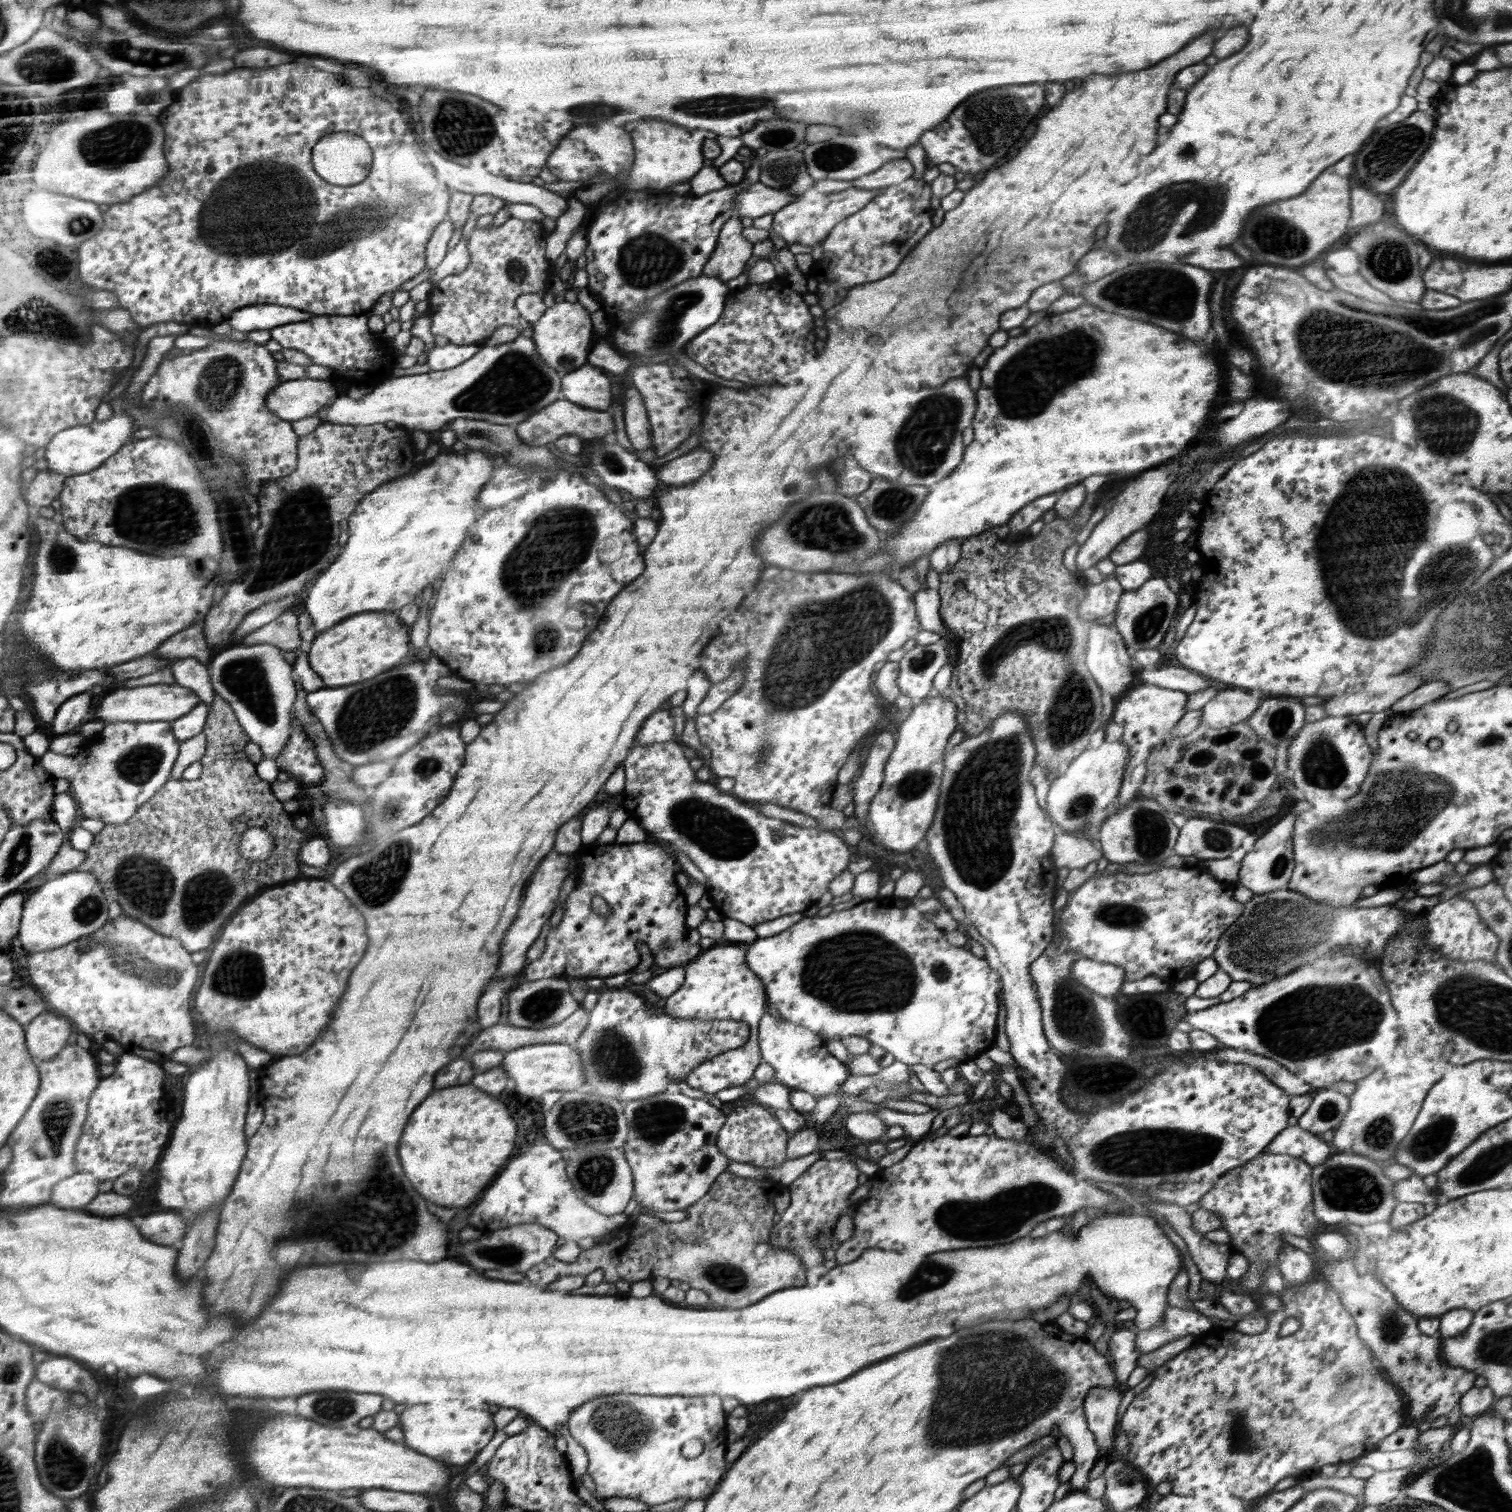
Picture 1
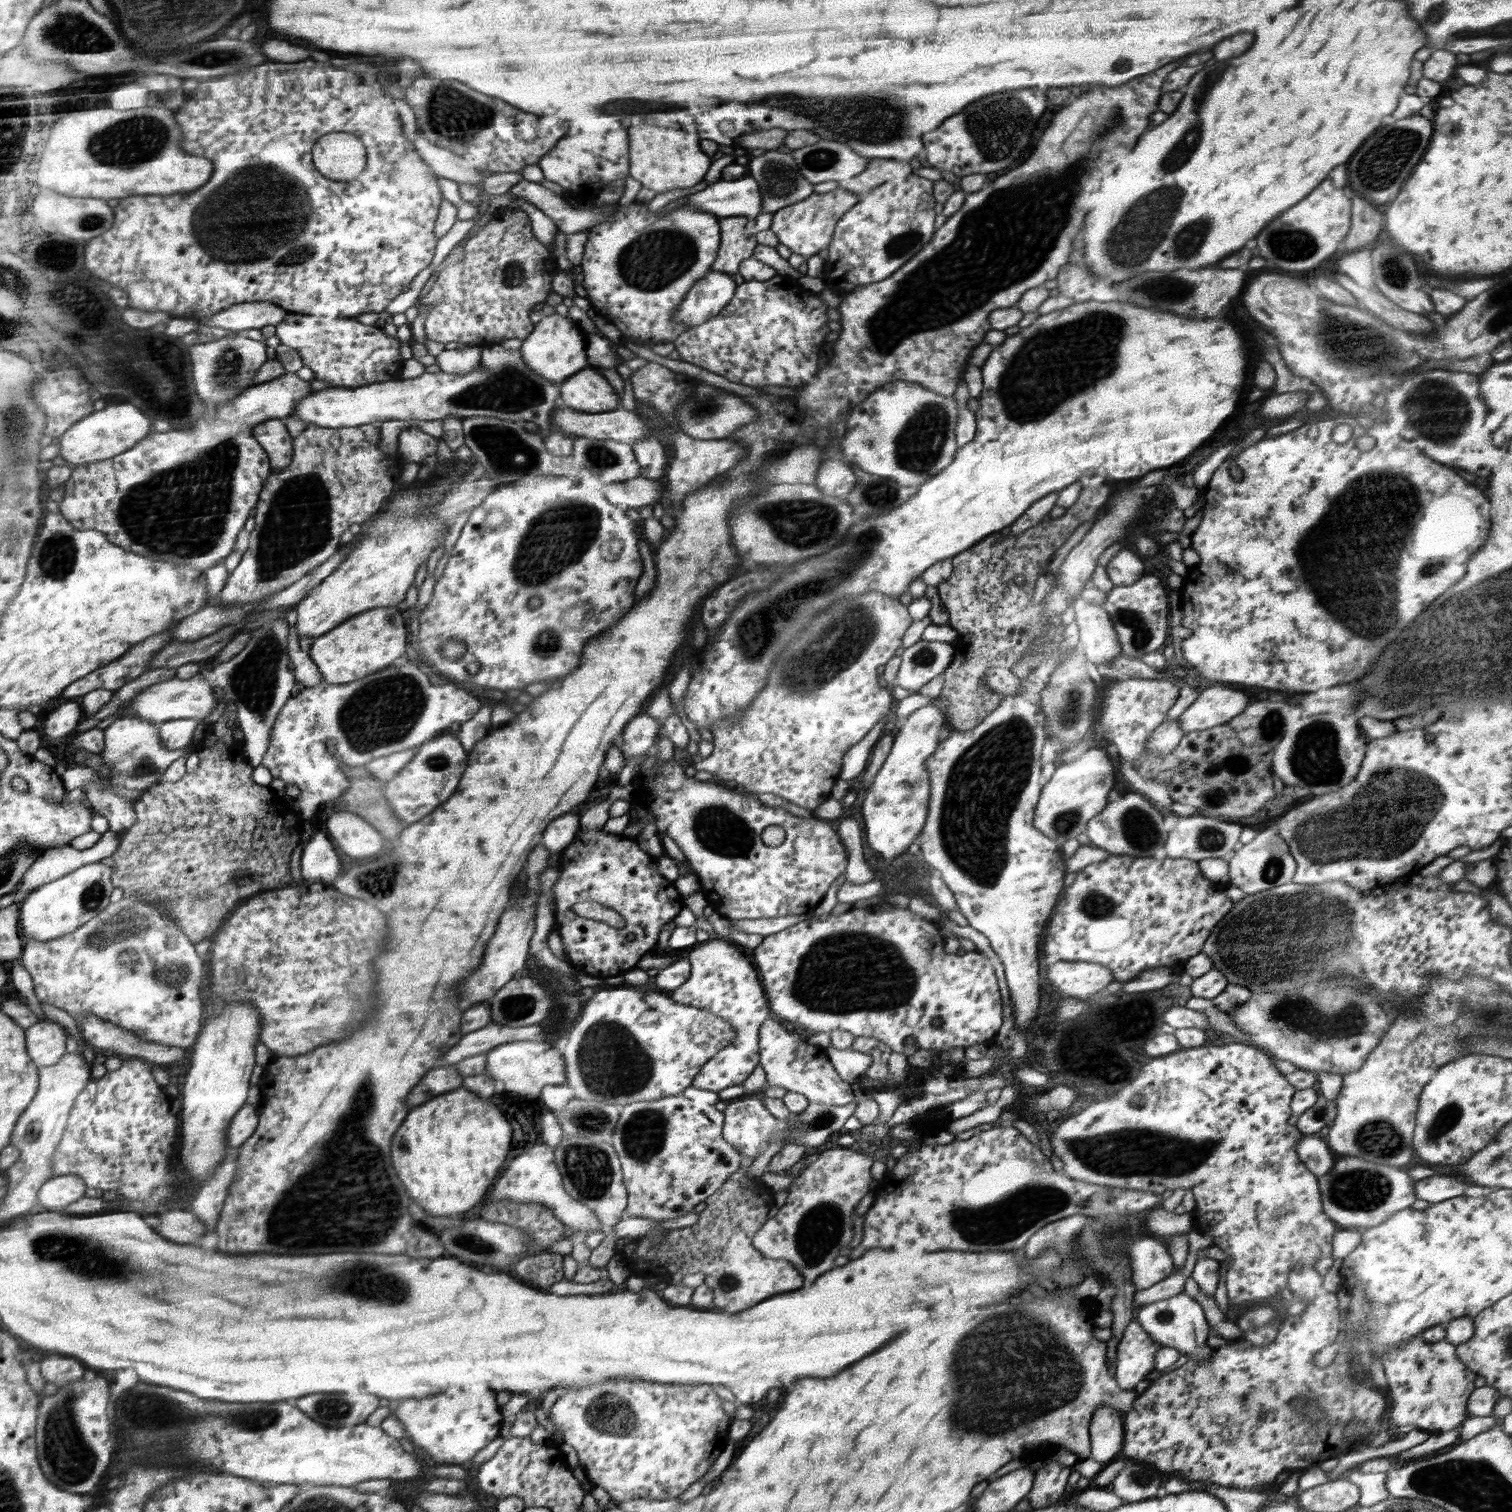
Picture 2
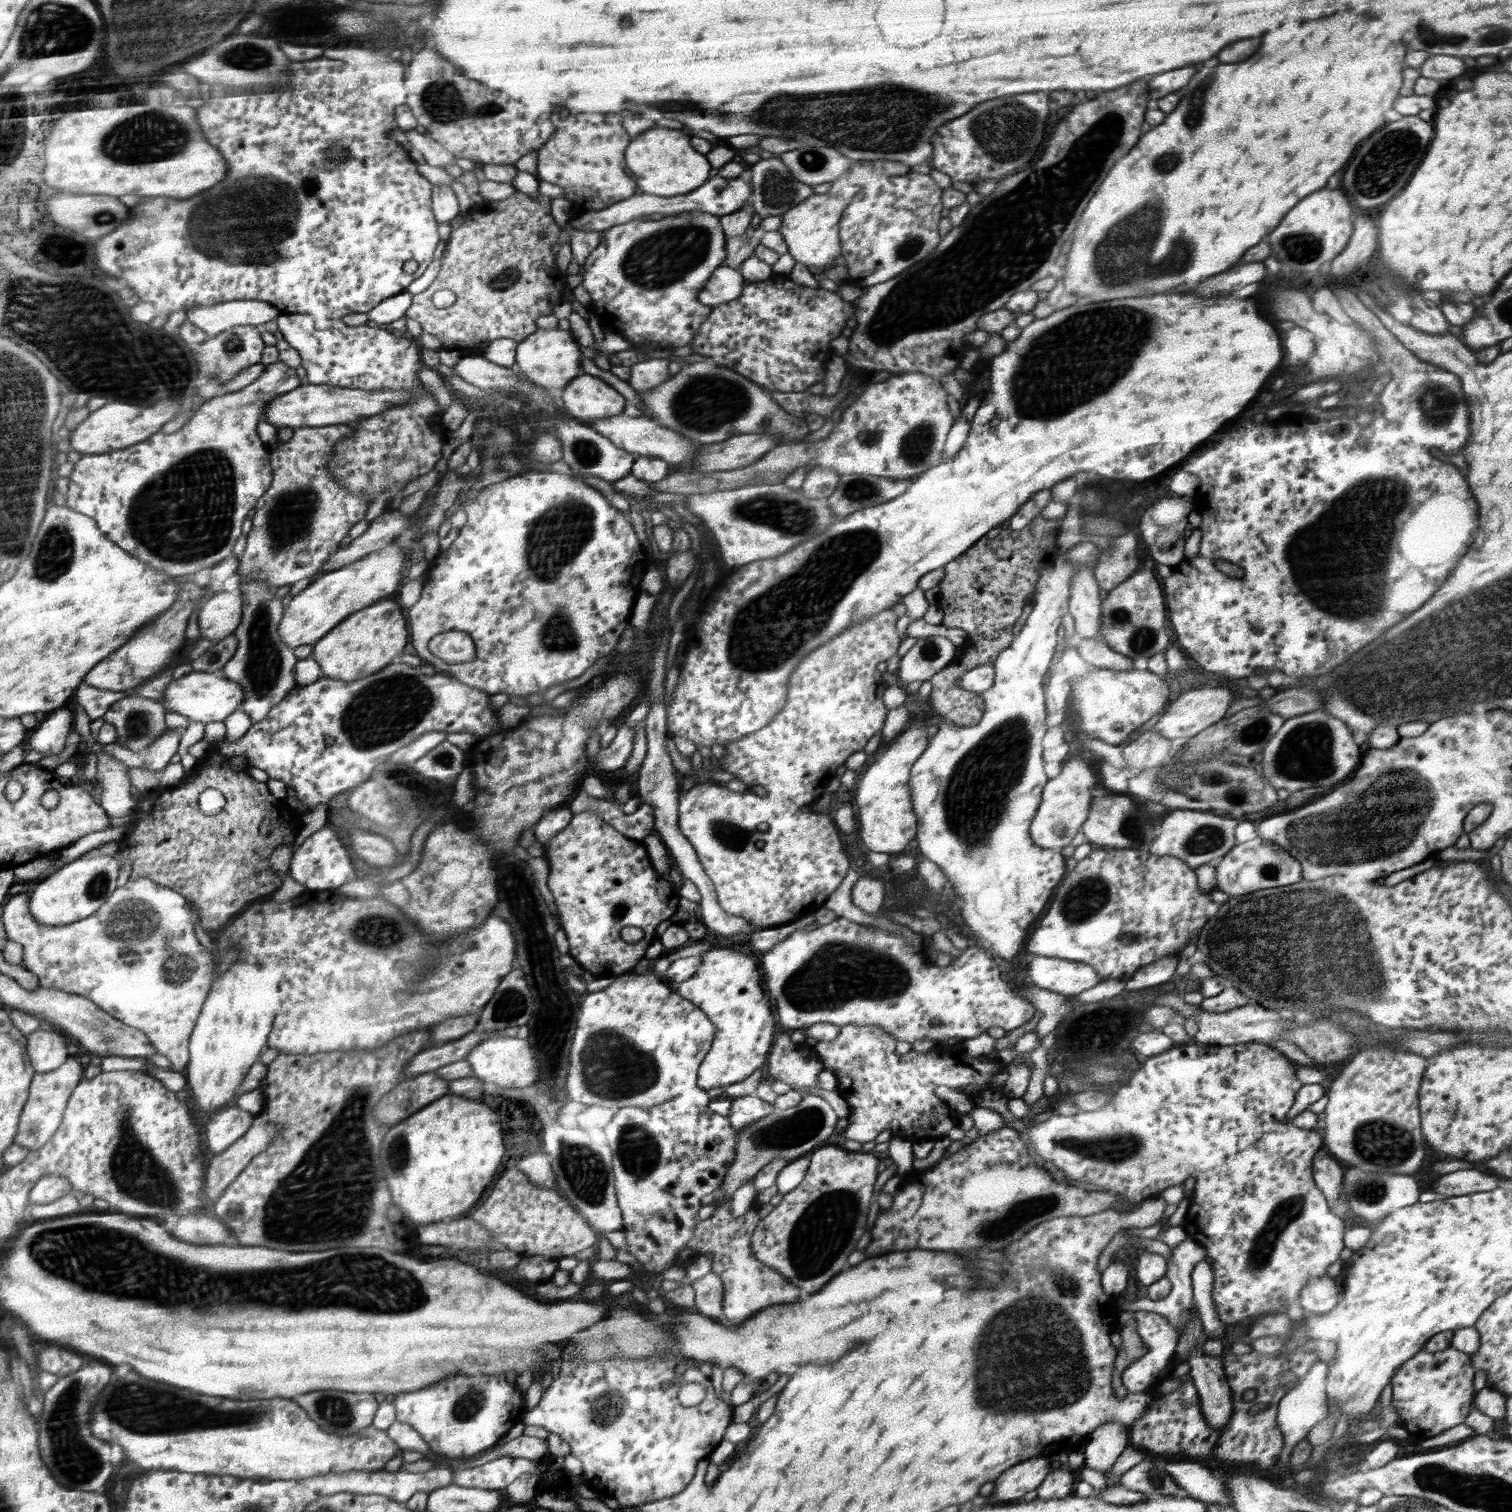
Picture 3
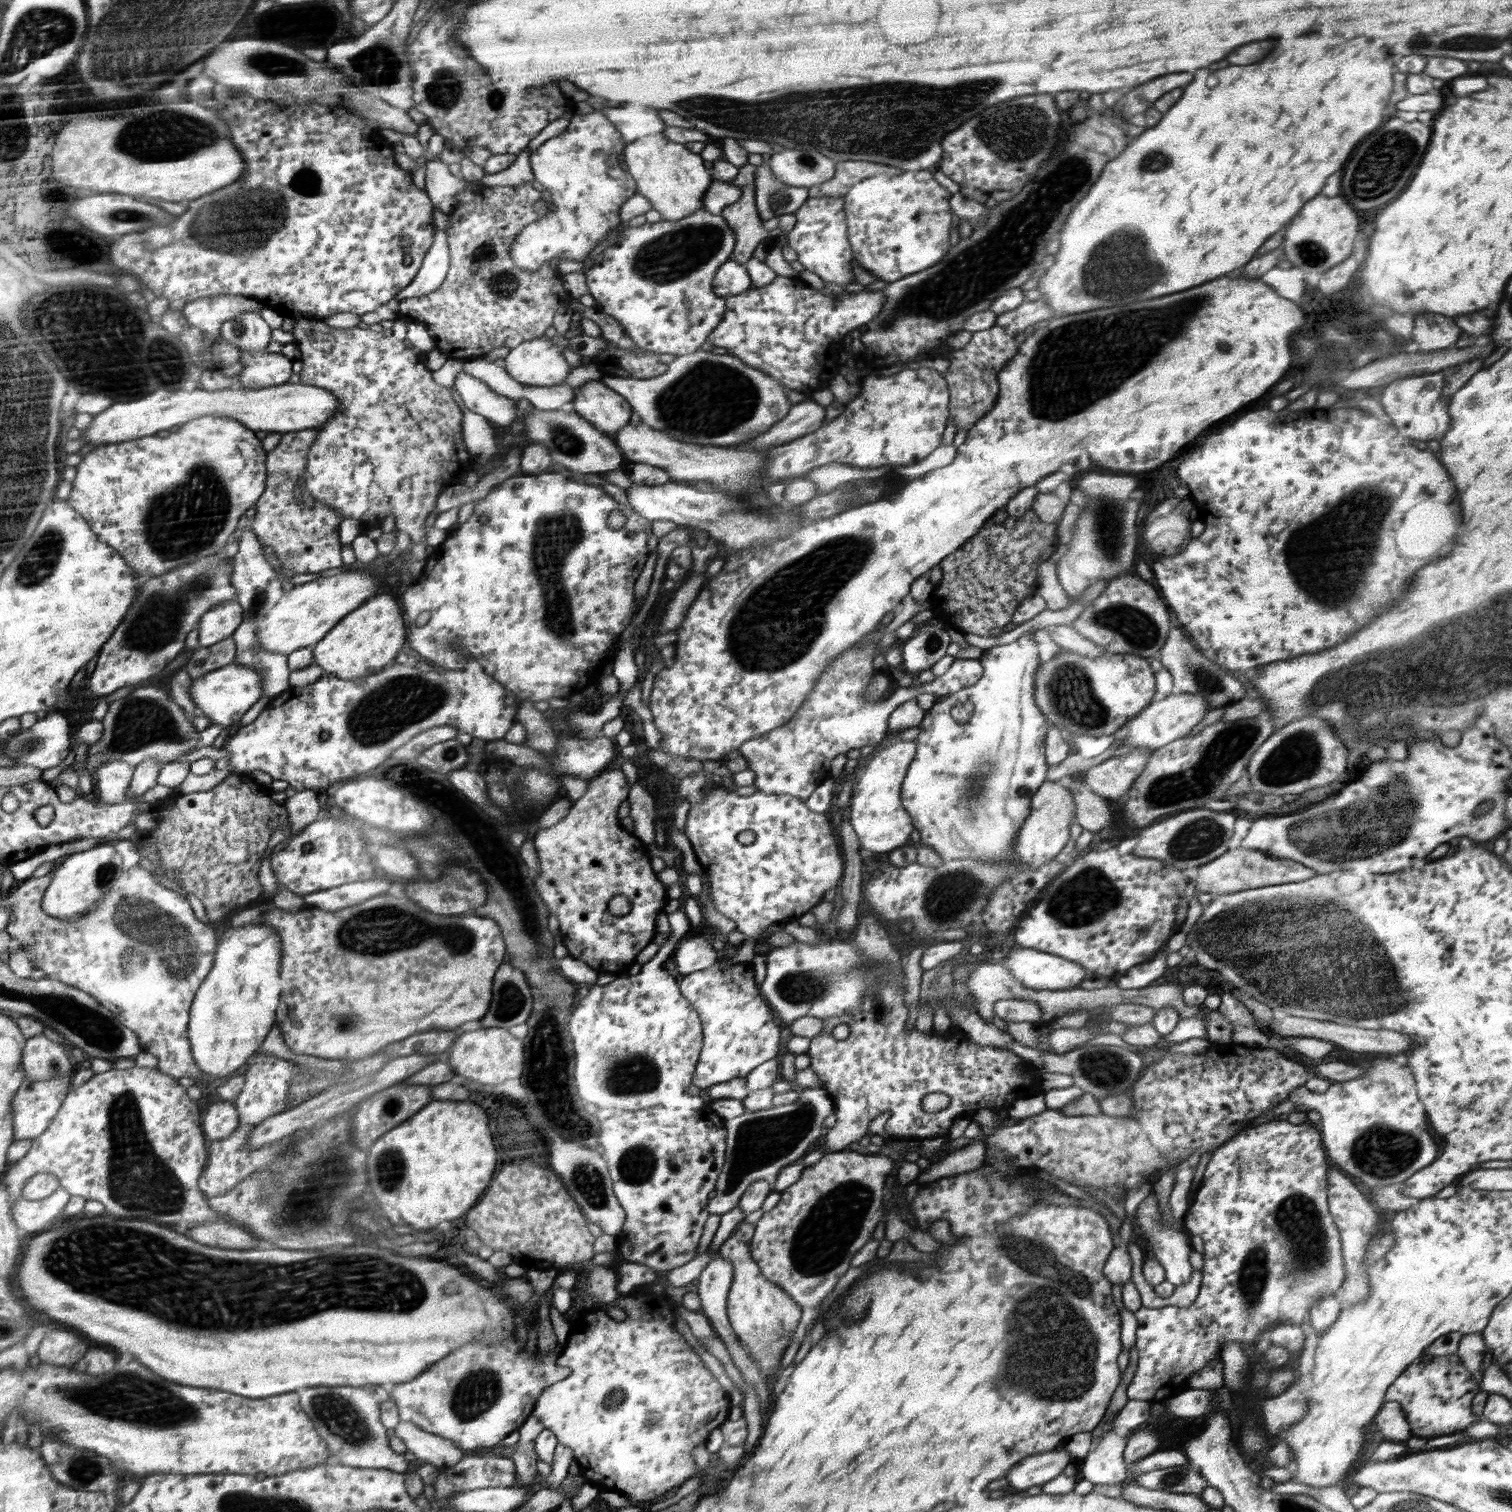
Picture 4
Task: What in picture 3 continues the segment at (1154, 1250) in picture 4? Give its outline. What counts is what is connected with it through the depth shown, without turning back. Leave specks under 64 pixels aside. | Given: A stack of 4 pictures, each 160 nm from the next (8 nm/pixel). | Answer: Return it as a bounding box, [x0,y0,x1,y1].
[1114,1240,1206,1334]

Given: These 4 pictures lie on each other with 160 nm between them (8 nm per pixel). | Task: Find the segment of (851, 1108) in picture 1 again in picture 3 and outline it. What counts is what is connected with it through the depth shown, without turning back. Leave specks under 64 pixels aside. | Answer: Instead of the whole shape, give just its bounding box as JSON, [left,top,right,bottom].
[764,1032,825,1089]

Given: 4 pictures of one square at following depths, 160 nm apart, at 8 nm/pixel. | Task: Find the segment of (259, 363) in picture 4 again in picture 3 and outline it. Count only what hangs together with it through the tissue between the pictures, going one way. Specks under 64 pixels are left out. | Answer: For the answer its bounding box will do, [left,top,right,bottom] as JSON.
[64,361,300,577]

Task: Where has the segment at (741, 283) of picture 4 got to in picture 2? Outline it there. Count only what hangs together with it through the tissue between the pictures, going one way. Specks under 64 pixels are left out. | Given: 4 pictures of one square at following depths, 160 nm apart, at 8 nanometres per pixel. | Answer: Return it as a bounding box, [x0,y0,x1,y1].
[673,270,738,326]

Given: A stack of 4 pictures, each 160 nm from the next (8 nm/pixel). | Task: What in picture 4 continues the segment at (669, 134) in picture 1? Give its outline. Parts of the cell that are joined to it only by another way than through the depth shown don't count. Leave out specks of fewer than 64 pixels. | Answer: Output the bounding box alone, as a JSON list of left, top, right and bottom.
[622,134,710,221]

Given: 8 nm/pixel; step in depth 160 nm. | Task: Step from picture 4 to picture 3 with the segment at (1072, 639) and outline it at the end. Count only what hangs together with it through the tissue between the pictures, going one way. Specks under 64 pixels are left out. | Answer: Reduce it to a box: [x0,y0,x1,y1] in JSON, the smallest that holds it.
[1078,640,1135,672]

